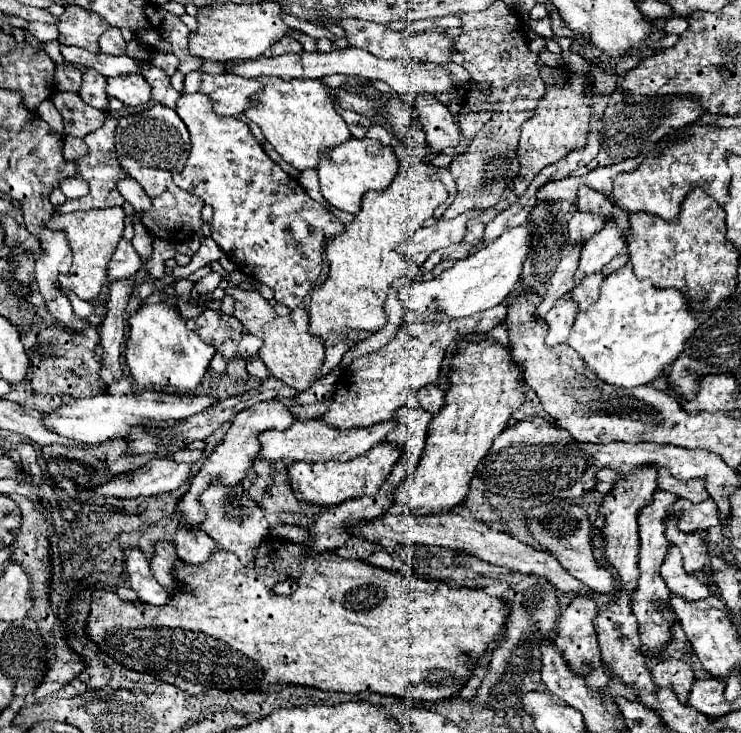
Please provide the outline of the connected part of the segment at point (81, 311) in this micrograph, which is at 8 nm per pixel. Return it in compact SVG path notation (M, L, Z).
M73 294L73 298L71 298L71 306L73 306L75 314L77 314L77 316L81 316L81 318L91 316L91 312L93 312L93 308L95 308L91 302L85 302L85 300L75 298L75 294Z

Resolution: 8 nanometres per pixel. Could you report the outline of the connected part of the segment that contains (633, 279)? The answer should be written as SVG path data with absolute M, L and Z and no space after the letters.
M623 266L621 270L609 274L601 282L601 294L599 300L593 302L587 310L579 310L571 328L571 334L567 338L567 344L579 352L579 356L587 362L591 370L597 372L601 380L613 386L633 388L643 386L659 378L663 372L669 370L675 358L683 352L683 346L687 338L697 330L699 324L703 324L709 318L709 314L693 314L691 300L675 290L675 288L657 288L651 278L637 278L631 270L631 266Z

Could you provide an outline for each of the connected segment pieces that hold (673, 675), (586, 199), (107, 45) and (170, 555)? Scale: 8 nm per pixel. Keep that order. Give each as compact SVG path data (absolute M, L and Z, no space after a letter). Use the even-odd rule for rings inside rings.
M665 660L651 668L653 680L657 686L673 686L675 694L679 696L679 702L687 702L687 694L691 692L691 686L695 682L693 670L681 662L681 660Z
M585 184L579 186L577 206L579 206L581 210L599 212L599 214L603 214L603 216L607 216L607 218L609 218L609 216L615 216L617 222L619 222L619 226L621 226L621 230L623 230L623 226L627 226L623 220L627 220L629 214L627 214L625 210L619 210L619 206L615 206L615 202L613 202L611 198L607 198L603 192L593 190L593 188L585 186Z
M109 28L99 38L99 46L101 46L103 54L111 54L111 56L123 56L125 50L127 50L127 44L125 44L119 28Z
M157 542L153 546L153 556L149 558L151 562L151 572L155 572L155 578L167 588L167 590L175 590L177 582L175 578L171 578L169 570L171 570L171 564L175 562L177 554L175 554L175 548L171 542Z

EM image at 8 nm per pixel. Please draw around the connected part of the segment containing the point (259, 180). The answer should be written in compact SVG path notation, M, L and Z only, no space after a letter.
M183 94L177 100L175 112L185 122L191 134L191 152L187 164L181 172L173 176L173 182L203 198L205 204L213 206L211 220L211 238L219 244L219 248L229 256L229 260L247 276L261 280L275 292L275 300L285 304L289 310L295 310L301 300L307 296L311 288L315 288L315 280L321 274L321 256L323 248L343 230L343 224L325 210L319 202L315 202L303 186L285 174L281 166L277 166L263 150L263 146L251 136L249 126L231 116L217 116L211 108L211 98L205 94Z

